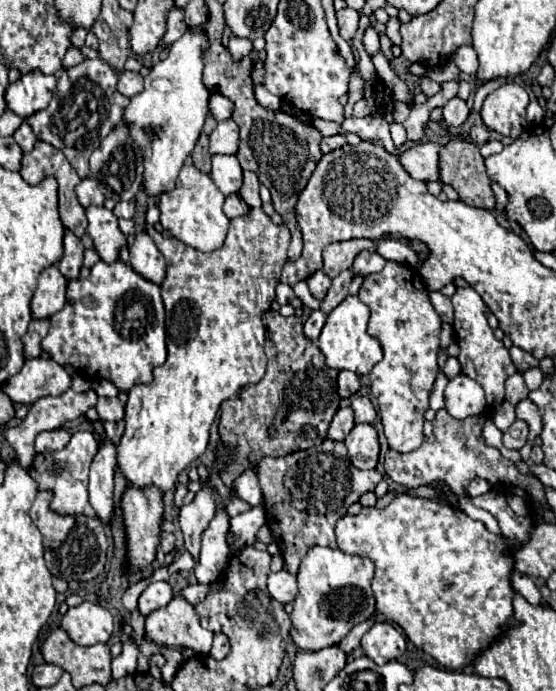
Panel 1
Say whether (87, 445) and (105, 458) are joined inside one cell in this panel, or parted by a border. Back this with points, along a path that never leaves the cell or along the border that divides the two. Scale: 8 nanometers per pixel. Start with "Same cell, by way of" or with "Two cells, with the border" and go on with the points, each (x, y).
Two cells, with the border (95, 516), (95, 511), (89, 502), (89, 468), (94, 455), (98, 452), (100, 441)

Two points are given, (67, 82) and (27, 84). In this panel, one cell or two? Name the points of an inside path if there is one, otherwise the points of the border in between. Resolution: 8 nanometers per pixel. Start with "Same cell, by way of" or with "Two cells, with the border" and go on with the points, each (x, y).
Two cells, with the border (25, 121), (30, 115), (43, 111), (51, 103), (57, 89), (57, 74)

